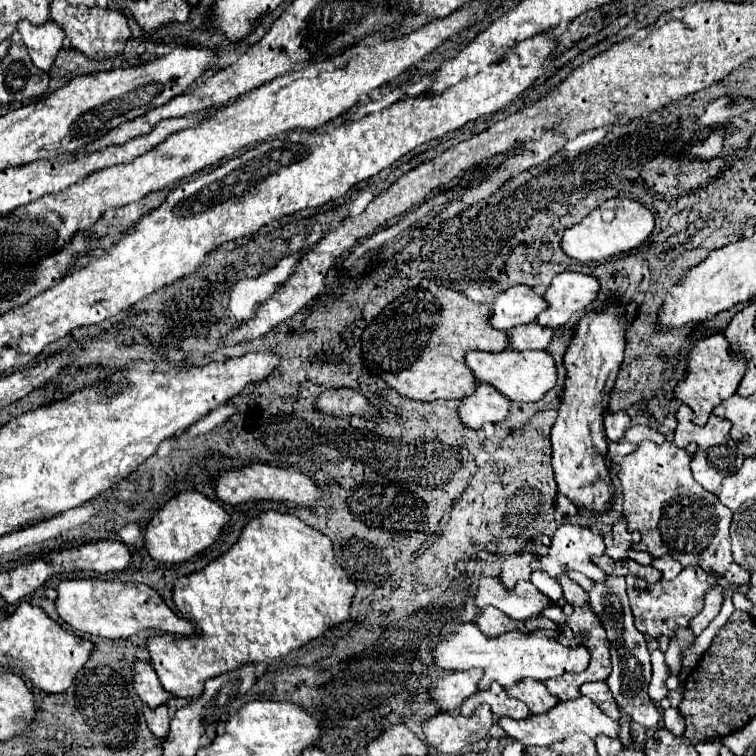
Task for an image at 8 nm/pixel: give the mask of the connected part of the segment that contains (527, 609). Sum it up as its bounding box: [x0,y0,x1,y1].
[476,577,556,621]

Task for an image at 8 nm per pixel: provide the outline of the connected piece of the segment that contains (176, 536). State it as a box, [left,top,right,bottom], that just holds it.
[146,491,230,563]

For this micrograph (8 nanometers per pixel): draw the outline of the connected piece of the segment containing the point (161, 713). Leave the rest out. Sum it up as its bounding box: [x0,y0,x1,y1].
[144,705,170,739]

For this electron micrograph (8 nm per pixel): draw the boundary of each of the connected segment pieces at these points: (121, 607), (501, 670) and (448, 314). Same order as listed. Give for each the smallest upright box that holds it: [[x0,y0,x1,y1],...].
[[58,579,196,639],[434,623,590,689],[362,281,508,401]]

